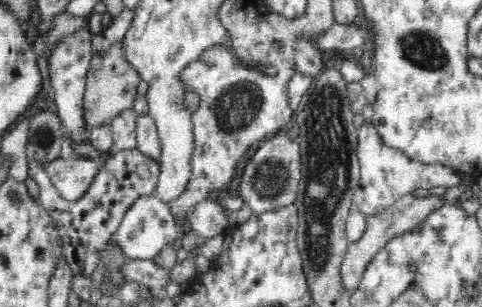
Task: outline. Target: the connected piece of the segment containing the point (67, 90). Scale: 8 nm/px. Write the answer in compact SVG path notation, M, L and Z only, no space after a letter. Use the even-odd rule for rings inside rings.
M90 24L82 25L75 33L67 37L60 37L54 43L54 49L50 50L47 58L48 77L50 77L50 85L54 89L54 101L58 115L61 118L65 133L75 141L84 140L88 137L88 131L83 129L81 110L87 73L92 63L93 49L91 45L94 35L91 32Z

